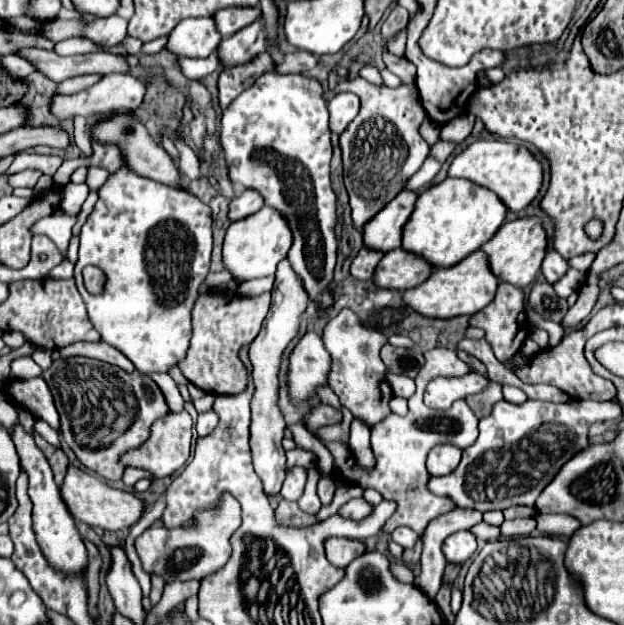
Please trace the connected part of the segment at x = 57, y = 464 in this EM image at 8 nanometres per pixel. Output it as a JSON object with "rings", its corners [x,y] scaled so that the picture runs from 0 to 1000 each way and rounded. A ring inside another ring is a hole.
{"rings":[[[54,688],[54,704],[58,710],[64,714],[64,720],[71,720],[80,746],[83,746],[83,755],[87,755],[87,765],[90,765],[90,774],[96,778],[99,774],[99,758],[106,755],[106,746],[109,746],[109,733],[103,726],[99,717],[87,717],[83,710],[77,710],[58,688]]]}

